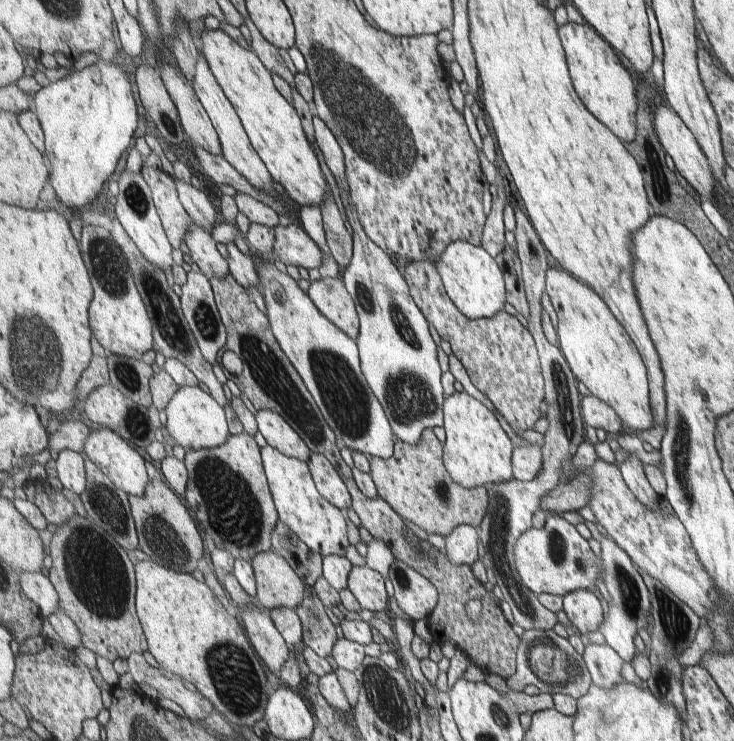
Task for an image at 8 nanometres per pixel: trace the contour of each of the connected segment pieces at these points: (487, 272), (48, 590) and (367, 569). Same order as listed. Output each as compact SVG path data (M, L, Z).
M467 241L454 242L435 264L440 270L449 296L466 317L490 319L505 308L508 296L503 269L482 246Z
M19 573L24 593L40 608L43 615L49 618L60 610L60 596L50 577L41 573Z
M368 564L354 566L351 571L348 588L355 594L364 609L373 612L388 612L389 596L385 588L385 577Z

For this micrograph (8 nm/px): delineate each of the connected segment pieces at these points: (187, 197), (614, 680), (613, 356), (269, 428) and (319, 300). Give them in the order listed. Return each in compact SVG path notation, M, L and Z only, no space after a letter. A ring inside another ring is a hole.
M179 174L173 176L176 180L177 188L180 190L181 200L184 202L185 208L192 217L192 221L208 230L211 234L217 226L217 208L213 206L211 198L207 192L203 192L203 188L195 188L192 185L185 184L177 179Z
M591 643L583 653L594 684L602 689L612 689L624 682L623 657L609 644Z
M550 268L546 292L558 317L559 348L575 376L597 398L610 404L623 419L627 433L639 434L655 426L648 368L625 325L604 298L568 270Z
M271 409L261 410L256 419L267 444L283 454L309 462L312 450L288 420Z
M321 277L308 290L317 308L333 324L341 327L353 340L360 337L360 314L356 300L349 292L343 278Z

